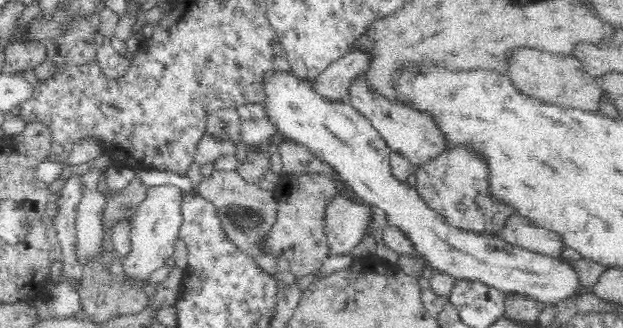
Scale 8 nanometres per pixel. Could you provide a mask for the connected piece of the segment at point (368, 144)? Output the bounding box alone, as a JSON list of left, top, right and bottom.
[265,72,583,305]

